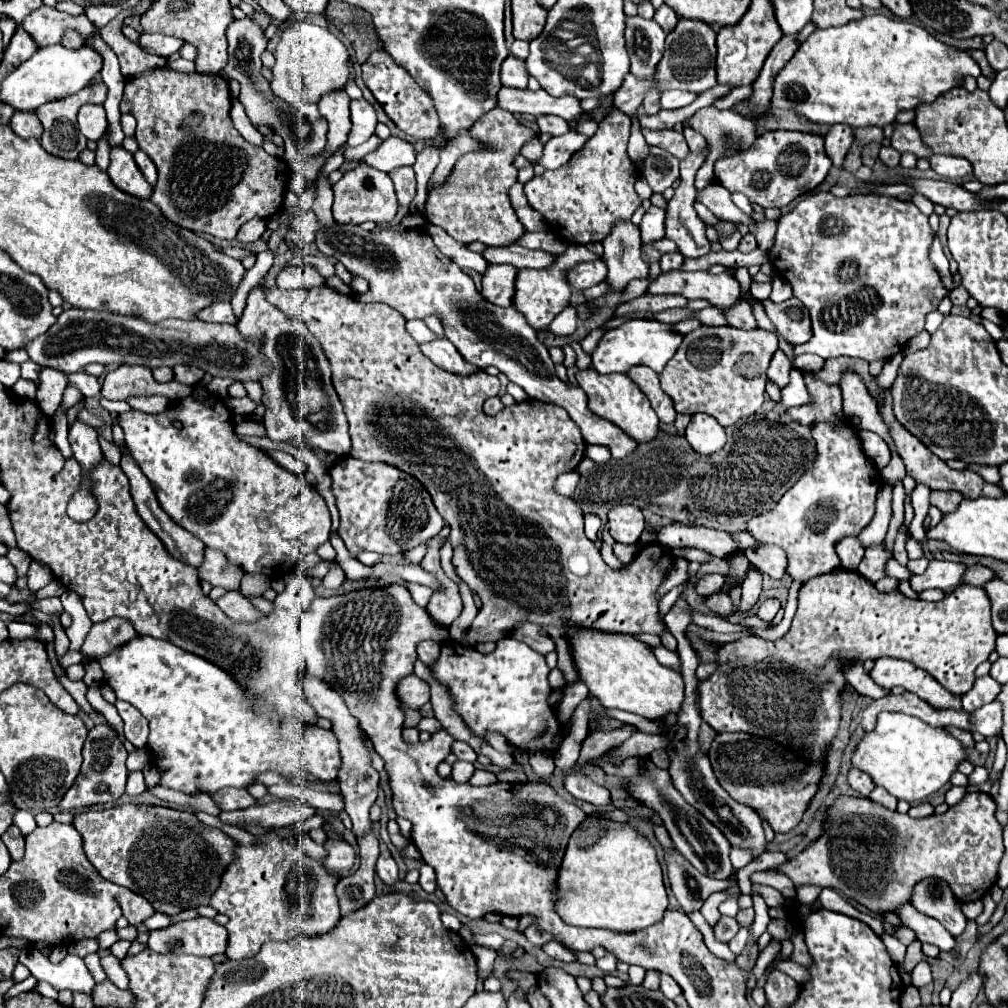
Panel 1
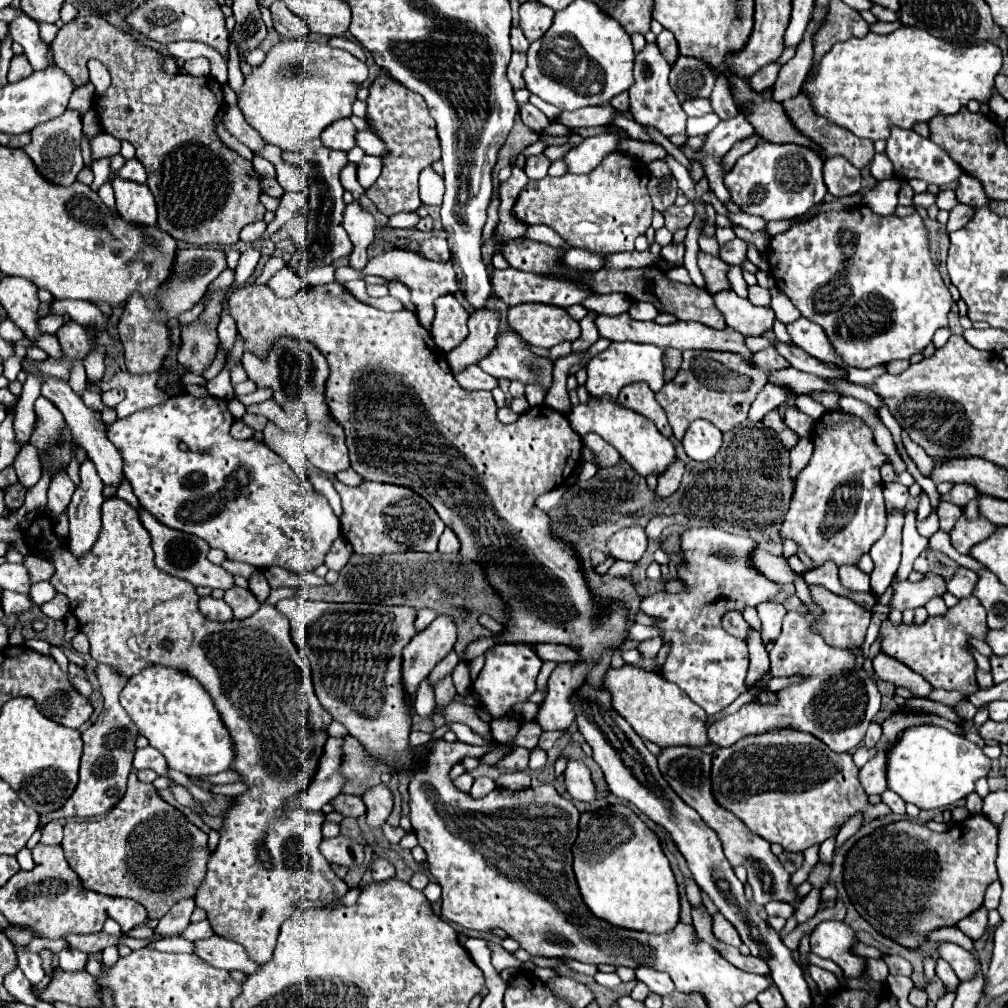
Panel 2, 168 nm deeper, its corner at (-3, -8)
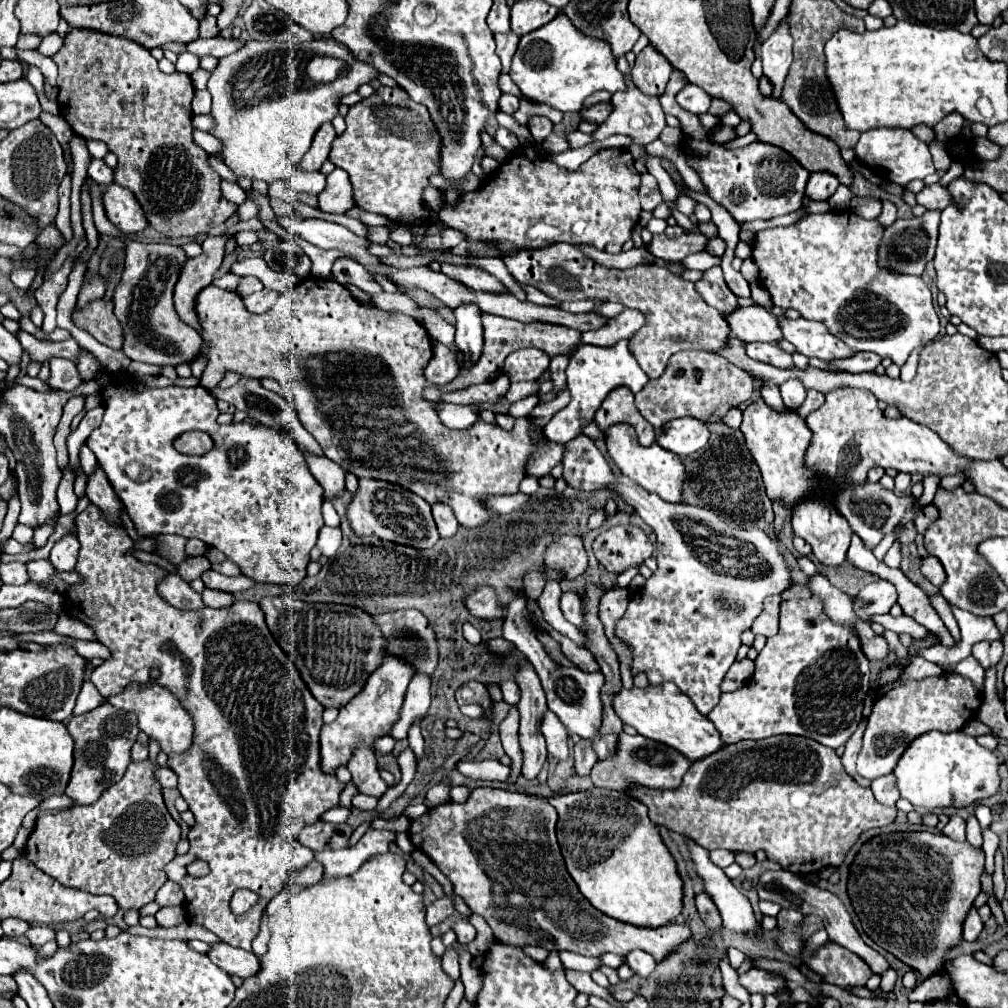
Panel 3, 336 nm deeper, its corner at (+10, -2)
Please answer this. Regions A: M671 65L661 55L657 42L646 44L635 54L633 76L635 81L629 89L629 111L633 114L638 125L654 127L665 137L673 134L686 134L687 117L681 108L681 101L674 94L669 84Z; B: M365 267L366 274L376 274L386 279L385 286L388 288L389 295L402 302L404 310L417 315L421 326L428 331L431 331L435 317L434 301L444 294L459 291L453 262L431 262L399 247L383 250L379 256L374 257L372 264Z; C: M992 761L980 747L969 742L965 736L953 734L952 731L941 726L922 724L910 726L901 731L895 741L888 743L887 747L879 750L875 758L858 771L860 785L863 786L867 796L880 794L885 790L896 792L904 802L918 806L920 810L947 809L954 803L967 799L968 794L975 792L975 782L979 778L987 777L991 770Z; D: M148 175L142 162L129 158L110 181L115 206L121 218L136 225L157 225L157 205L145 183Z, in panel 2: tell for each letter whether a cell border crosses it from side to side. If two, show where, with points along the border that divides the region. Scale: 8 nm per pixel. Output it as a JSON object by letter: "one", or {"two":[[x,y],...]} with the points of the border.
{"A":"one","B":{"two":[[386,279],[399,279],[408,287],[411,301],[417,308],[417,314]]},"C":{"two":[[891,743],[884,754],[884,761],[886,763],[884,777],[887,788]]},"D":{"two":[[115,176],[130,180],[145,183]]}}

